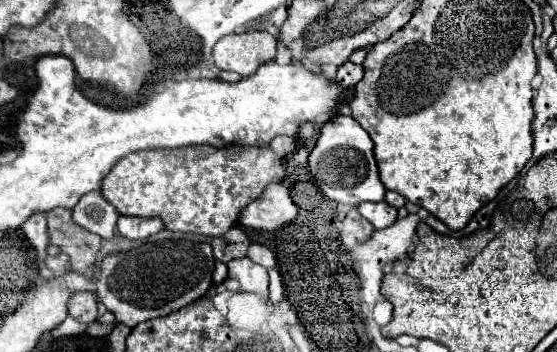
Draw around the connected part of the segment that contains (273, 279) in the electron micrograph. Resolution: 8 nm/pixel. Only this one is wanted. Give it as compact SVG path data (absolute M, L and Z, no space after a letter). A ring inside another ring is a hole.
M268 269L268 273L270 273L270 299L272 301L280 301L282 295L284 295L280 273L276 269Z

